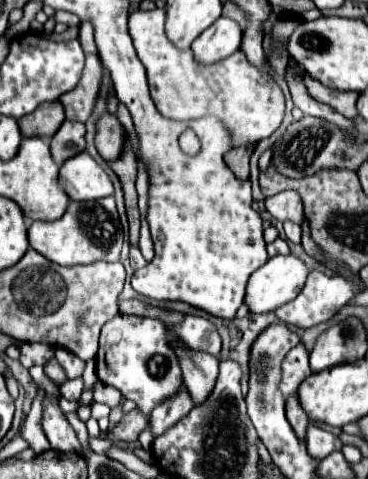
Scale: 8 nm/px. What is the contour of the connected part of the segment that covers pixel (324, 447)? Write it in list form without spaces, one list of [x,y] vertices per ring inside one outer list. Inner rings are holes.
[[[310,425],[308,433],[306,433],[306,449],[312,457],[318,457],[318,461],[322,461],[332,451],[340,451],[342,441],[336,435],[332,435],[330,431],[324,431],[316,425]]]

